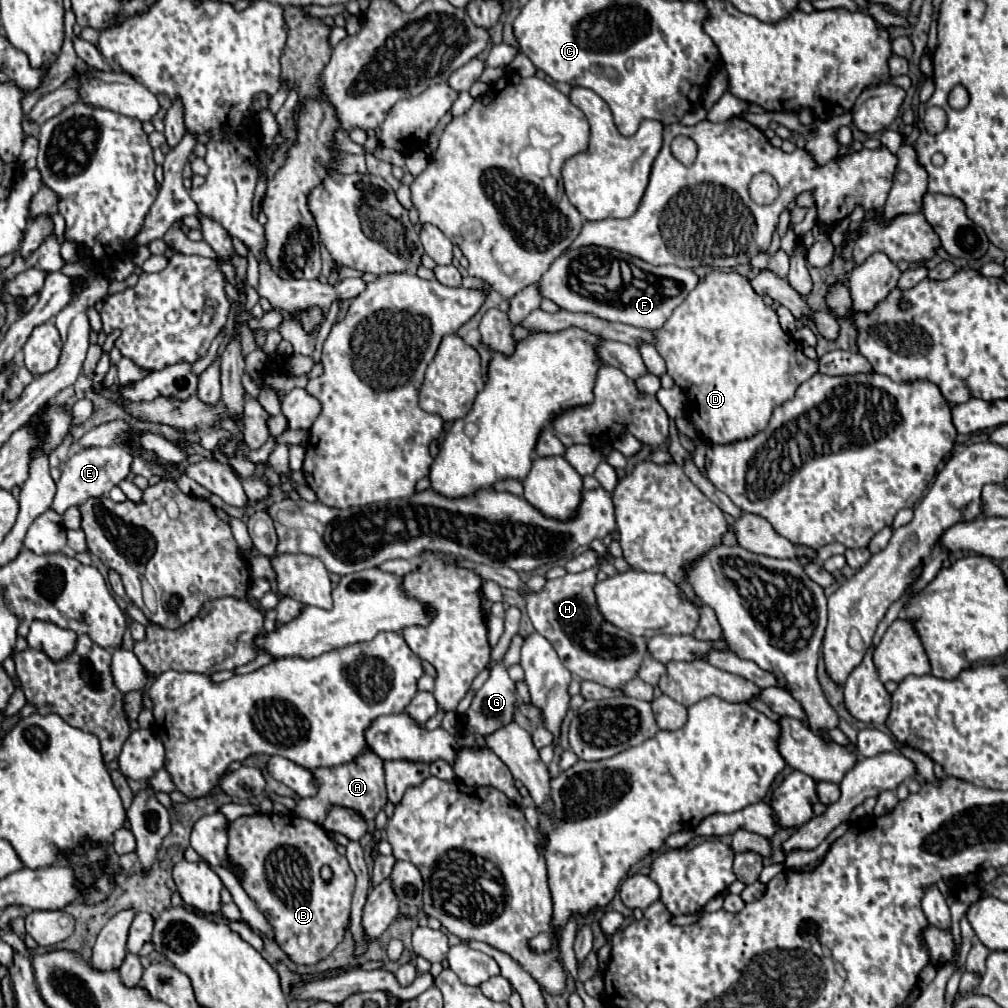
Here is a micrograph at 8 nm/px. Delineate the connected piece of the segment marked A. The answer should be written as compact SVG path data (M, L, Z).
M365 752L359 758L351 760L349 764L341 764L337 768L317 768L313 770L313 774L319 780L319 792L313 798L297 800L293 810L295 816L301 816L315 824L323 824L331 806L343 806L343 808L357 810L365 820L373 820L377 812L387 804L385 768L383 768L383 760L375 752Z

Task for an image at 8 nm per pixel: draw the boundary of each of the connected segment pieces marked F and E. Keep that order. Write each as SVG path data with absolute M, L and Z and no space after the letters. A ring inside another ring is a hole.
M581 246L581 248L567 250L553 262L553 266L539 280L539 292L543 298L553 300L559 308L569 312L585 312L609 322L623 322L637 328L657 330L661 328L661 324L665 324L671 312L685 300L685 296L699 282L701 276L693 270L685 270L677 266L653 266L639 258L621 256L617 250ZM621 260L627 260L633 266L641 268L647 274L647 280L631 280L627 290L623 288L621 298L615 300L611 292L621 288L621 274L619 274Z
M107 446L107 448L83 448L75 452L63 466L63 474L57 482L57 494L53 500L53 508L63 514L69 506L79 506L89 498L97 498L107 494L113 486L125 480L131 472L133 454L123 446Z

